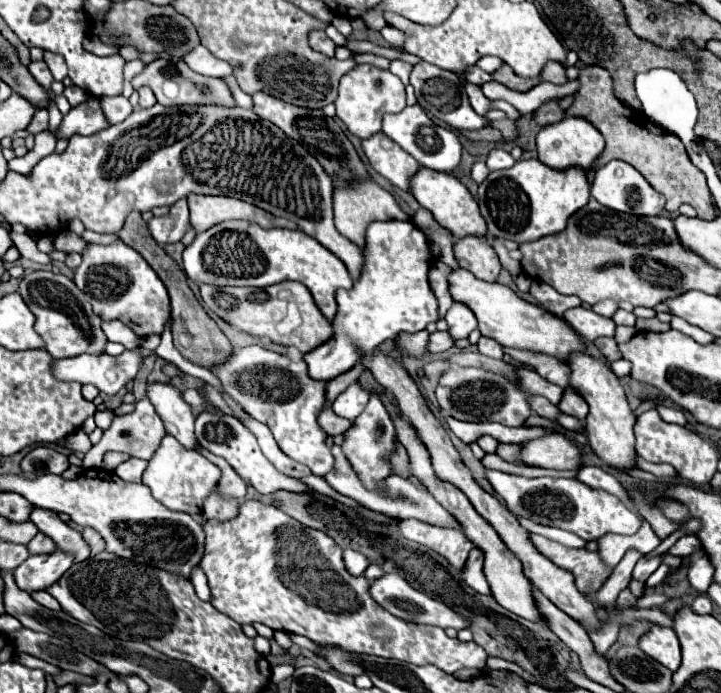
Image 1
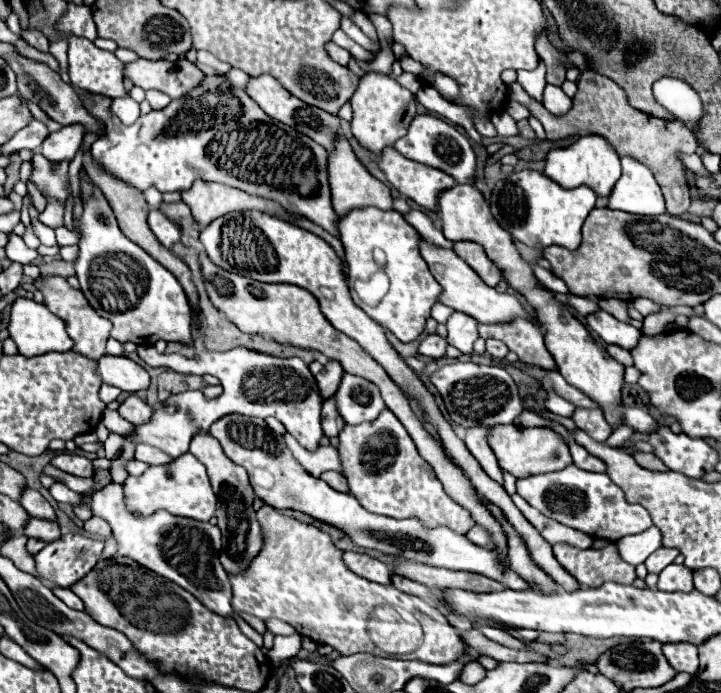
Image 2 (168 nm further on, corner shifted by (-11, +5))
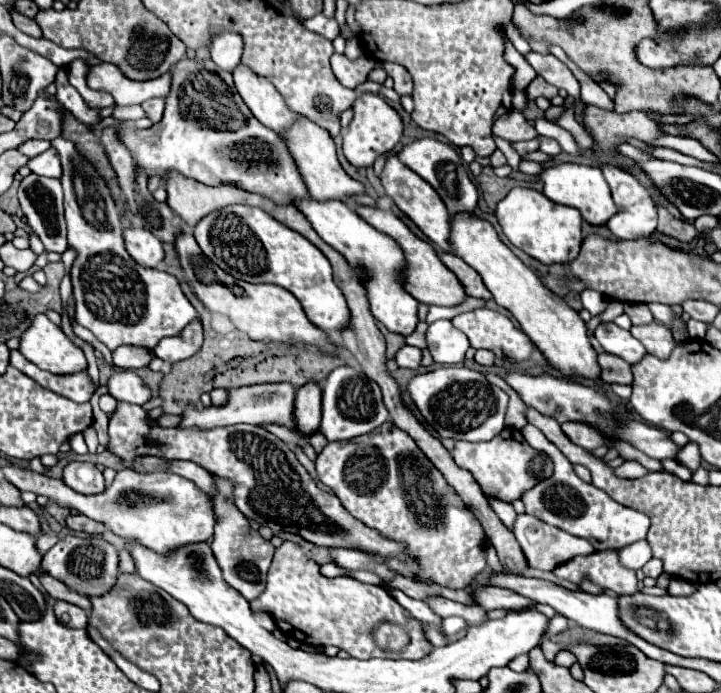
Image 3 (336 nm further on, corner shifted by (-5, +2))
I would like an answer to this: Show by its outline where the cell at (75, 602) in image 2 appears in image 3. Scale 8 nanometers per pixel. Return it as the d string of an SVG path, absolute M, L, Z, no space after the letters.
M56 601L56 603L54 603L54 613L56 613L56 619L58 619L64 627L84 629L84 627L88 625L88 615L86 615L86 611L82 611L80 607L74 607L74 605Z

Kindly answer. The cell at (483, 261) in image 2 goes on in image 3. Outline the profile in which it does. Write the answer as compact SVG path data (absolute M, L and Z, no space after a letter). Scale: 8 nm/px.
M438 251L438 255L440 255L442 263L444 263L450 271L454 271L454 275L456 275L458 281L462 283L466 295L476 297L476 299L486 299L486 301L492 299L490 291L488 291L486 285L482 283L482 277L480 277L470 265L466 265L460 257L456 257L456 255L452 255L452 253L440 253L440 251Z

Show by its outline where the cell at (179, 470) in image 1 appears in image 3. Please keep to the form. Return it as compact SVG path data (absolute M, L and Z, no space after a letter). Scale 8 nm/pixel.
M4 467L4 477L20 491L32 491L36 495L46 495L48 499L72 507L82 515L104 523L114 535L136 541L146 549L152 549L160 555L172 553L190 543L202 543L212 539L214 535L214 519L210 501L202 495L194 483L182 479L174 473L134 473L134 471L120 471L114 483L100 495L78 495L70 491L66 483L34 473L30 469L18 467Z

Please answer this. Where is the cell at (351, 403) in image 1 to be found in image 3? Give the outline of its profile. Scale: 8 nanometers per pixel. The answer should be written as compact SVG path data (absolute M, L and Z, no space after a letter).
M352 365L336 367L328 379L324 381L322 389L322 423L320 433L332 443L332 441L346 441L354 439L358 435L366 435L380 427L388 415L386 407L382 403L382 393L378 383L374 383L364 371Z

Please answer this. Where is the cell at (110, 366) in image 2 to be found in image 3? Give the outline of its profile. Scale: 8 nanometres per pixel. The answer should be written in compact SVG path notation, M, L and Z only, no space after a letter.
M124 369L114 371L114 375L108 381L108 389L114 399L134 405L144 405L152 397L148 385L136 373Z

